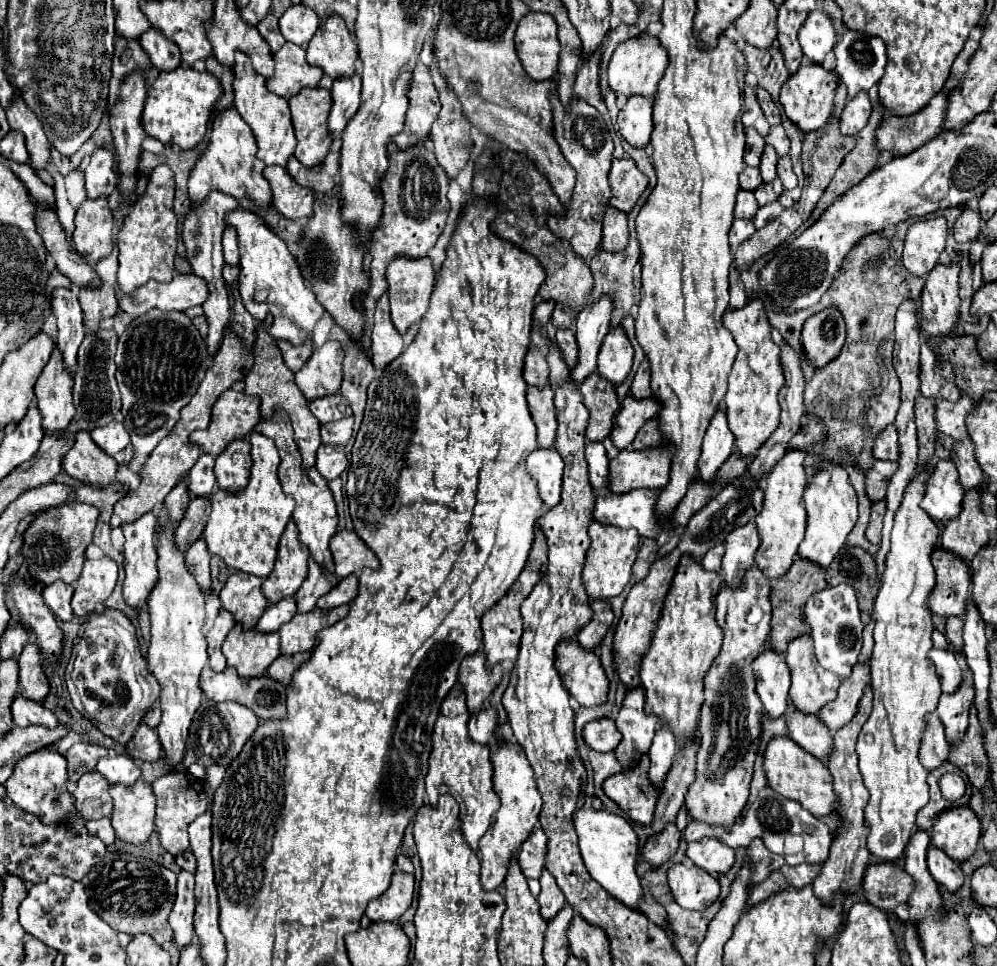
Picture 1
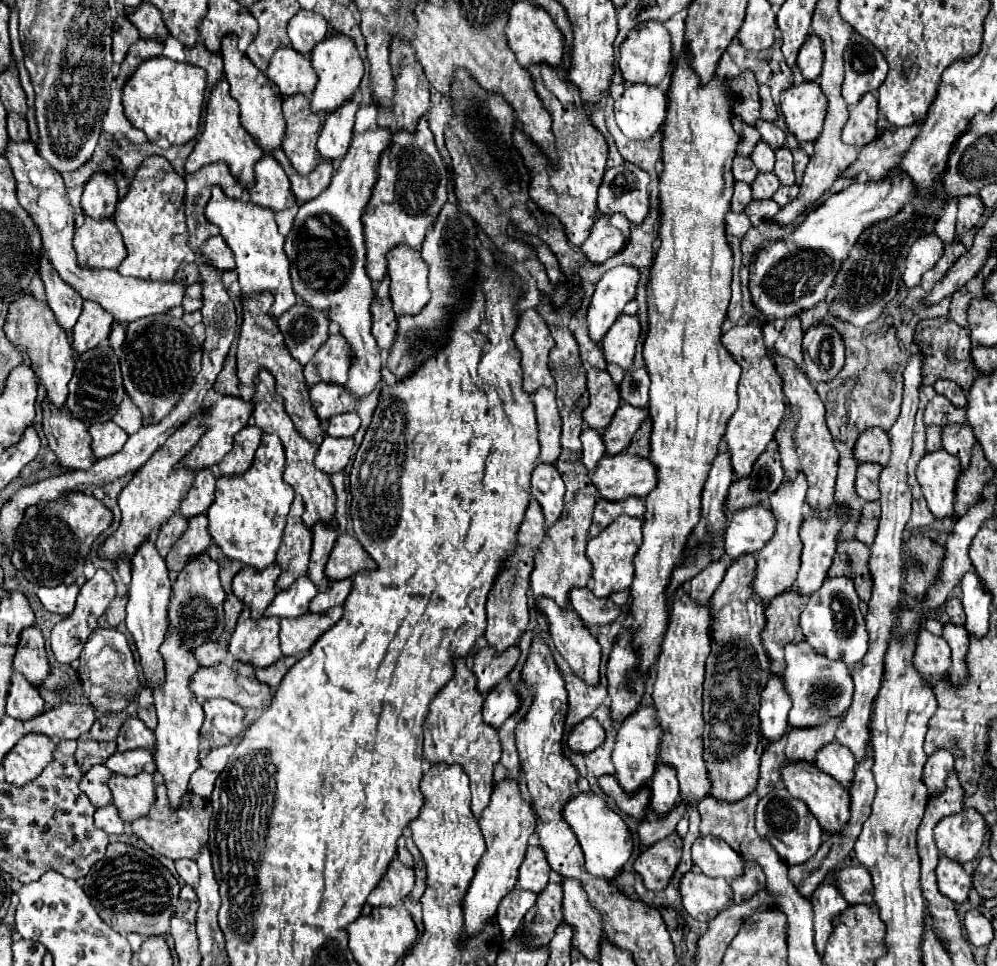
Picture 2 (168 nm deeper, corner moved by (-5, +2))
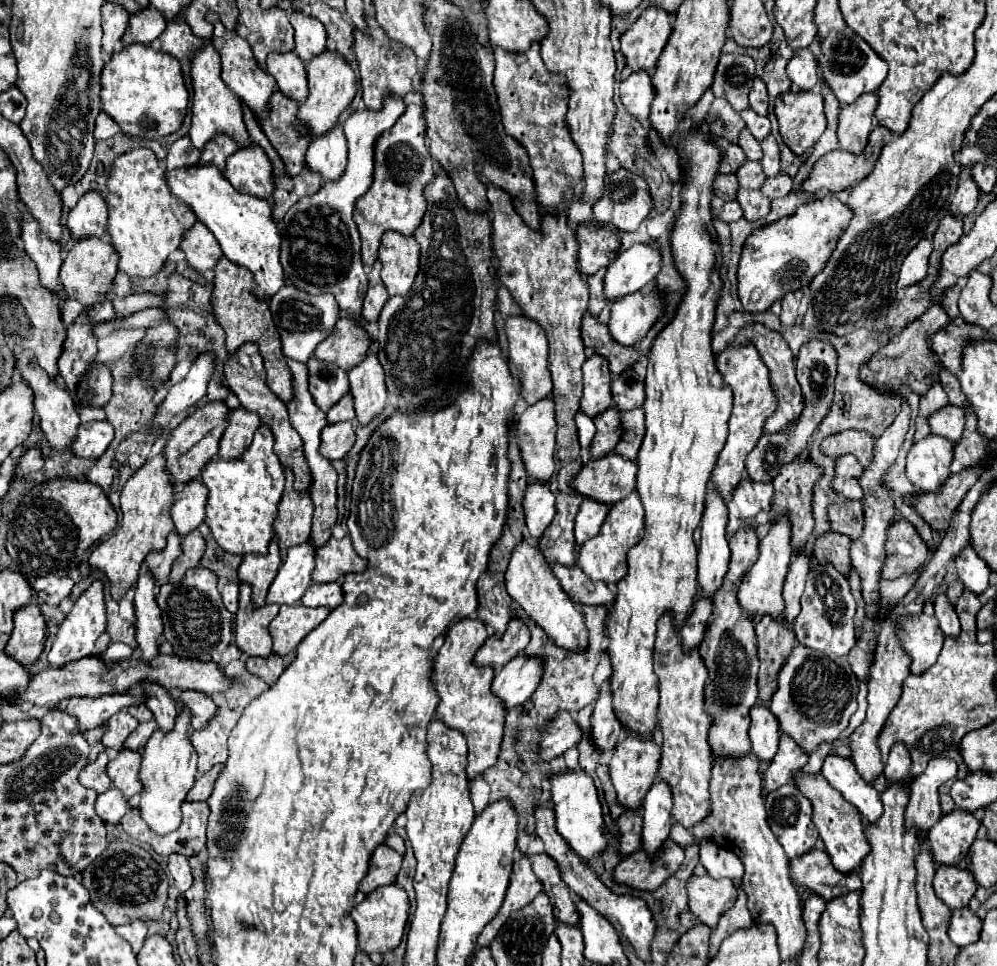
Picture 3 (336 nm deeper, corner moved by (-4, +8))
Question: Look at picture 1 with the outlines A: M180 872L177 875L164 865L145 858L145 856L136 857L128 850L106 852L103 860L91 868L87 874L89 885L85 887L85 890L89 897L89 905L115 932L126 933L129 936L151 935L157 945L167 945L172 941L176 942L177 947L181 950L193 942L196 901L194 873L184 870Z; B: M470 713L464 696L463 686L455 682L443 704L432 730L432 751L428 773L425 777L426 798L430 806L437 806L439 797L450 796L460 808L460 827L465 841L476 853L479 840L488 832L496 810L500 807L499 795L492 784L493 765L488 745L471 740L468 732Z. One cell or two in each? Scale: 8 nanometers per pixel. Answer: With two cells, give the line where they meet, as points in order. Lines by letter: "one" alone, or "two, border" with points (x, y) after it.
A: two, border (178, 875), (175, 882), (175, 898), (167, 918), (174, 941)
B: one

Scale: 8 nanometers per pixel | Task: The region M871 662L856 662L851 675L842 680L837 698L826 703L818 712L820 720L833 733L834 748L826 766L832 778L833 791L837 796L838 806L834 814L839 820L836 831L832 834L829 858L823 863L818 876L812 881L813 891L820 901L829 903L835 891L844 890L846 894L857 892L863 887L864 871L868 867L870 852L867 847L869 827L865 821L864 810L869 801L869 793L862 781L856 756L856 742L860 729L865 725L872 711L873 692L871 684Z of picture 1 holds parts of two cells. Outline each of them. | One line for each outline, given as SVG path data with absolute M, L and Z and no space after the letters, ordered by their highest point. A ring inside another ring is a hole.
M856 662L851 675L842 680L839 686L837 698L826 703L818 712L820 720L831 733L847 725L848 721L856 715L859 701L863 697L864 690L871 684L871 662Z
M870 686L864 690L859 701L856 715L848 721L847 725L833 733L834 748L826 766L832 778L833 791L837 796L838 806L834 814L839 820L836 831L832 834L832 844L829 858L823 863L818 876L812 881L813 891L820 901L829 903L835 891L844 890L846 894L857 892L863 887L864 871L868 867L870 852L867 847L869 827L865 821L864 810L869 801L869 793L862 781L856 756L856 742L860 729L865 725L872 711L873 692Z

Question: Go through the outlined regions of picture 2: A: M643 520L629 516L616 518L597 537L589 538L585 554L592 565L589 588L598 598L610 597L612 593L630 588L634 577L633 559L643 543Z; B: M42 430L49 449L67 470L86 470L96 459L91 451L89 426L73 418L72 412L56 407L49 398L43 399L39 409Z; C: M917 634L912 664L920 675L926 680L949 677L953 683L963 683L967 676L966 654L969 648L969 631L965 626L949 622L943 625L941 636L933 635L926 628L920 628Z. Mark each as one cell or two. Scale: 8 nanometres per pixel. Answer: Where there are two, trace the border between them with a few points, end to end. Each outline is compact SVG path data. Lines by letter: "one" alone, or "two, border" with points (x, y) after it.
A: one
B: one
C: two, border (941, 636), (950, 649), (948, 676)

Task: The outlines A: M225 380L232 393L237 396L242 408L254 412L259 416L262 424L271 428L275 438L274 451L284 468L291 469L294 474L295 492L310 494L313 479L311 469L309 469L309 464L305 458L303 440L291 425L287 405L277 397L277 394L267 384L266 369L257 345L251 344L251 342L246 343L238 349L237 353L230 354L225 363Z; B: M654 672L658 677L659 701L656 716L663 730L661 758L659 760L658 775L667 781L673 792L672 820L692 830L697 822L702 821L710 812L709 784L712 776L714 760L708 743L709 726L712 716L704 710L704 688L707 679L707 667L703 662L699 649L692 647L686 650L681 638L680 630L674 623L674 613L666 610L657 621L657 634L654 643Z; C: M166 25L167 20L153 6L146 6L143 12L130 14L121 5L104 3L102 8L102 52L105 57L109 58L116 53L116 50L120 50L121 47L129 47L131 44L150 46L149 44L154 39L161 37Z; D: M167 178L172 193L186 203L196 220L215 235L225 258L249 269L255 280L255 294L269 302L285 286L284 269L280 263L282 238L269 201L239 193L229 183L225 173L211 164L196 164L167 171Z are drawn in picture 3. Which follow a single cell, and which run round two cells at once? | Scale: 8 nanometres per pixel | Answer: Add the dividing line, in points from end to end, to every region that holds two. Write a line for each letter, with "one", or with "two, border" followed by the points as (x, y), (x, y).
A: one
B: one
C: two, border (131, 14), (121, 37), (121, 46)
D: one

